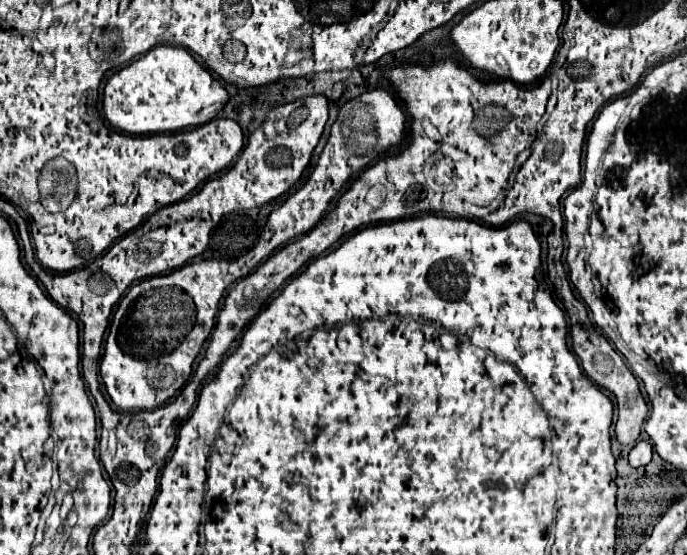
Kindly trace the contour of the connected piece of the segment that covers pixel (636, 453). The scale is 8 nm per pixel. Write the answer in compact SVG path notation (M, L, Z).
M647 441L635 443L635 447L633 447L631 453L629 453L629 463L631 463L631 467L643 467L643 465L647 465L647 463L651 461L651 453L653 453L651 443L647 443Z

